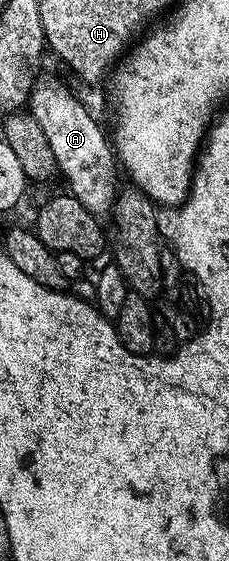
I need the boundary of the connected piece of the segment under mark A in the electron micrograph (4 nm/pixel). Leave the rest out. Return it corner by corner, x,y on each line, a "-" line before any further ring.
51,76
39,80
32,85
27,108
47,137
58,173
67,180
70,195
83,203
87,210
96,216
103,216
103,213
106,215
112,209
117,193
117,160
107,134
61,81

